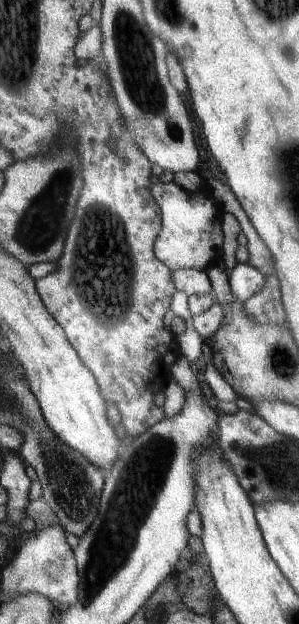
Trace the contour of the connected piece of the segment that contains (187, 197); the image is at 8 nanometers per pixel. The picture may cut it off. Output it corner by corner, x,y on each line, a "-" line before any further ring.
154,180
153,193
163,208
164,226
157,242
157,255
169,267
178,269
210,270
224,265
227,259
225,251
225,230
223,220
227,213
210,189
190,192
180,186
176,180
162,183

